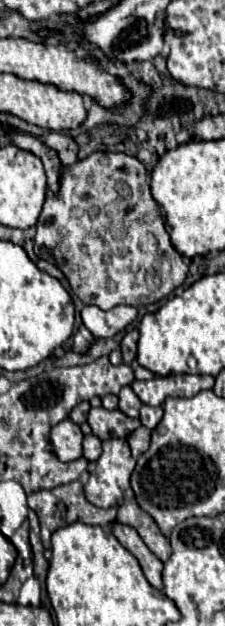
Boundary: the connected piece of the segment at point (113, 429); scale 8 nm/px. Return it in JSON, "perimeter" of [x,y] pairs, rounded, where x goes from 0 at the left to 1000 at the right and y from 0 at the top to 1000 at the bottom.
{"perimeter":[[[409,652],[391,661],[391,677],[409,693],[444,703],[480,700],[560,700],[596,684],[604,671],[578,671],[533,655],[471,655],[471,652]]]}

